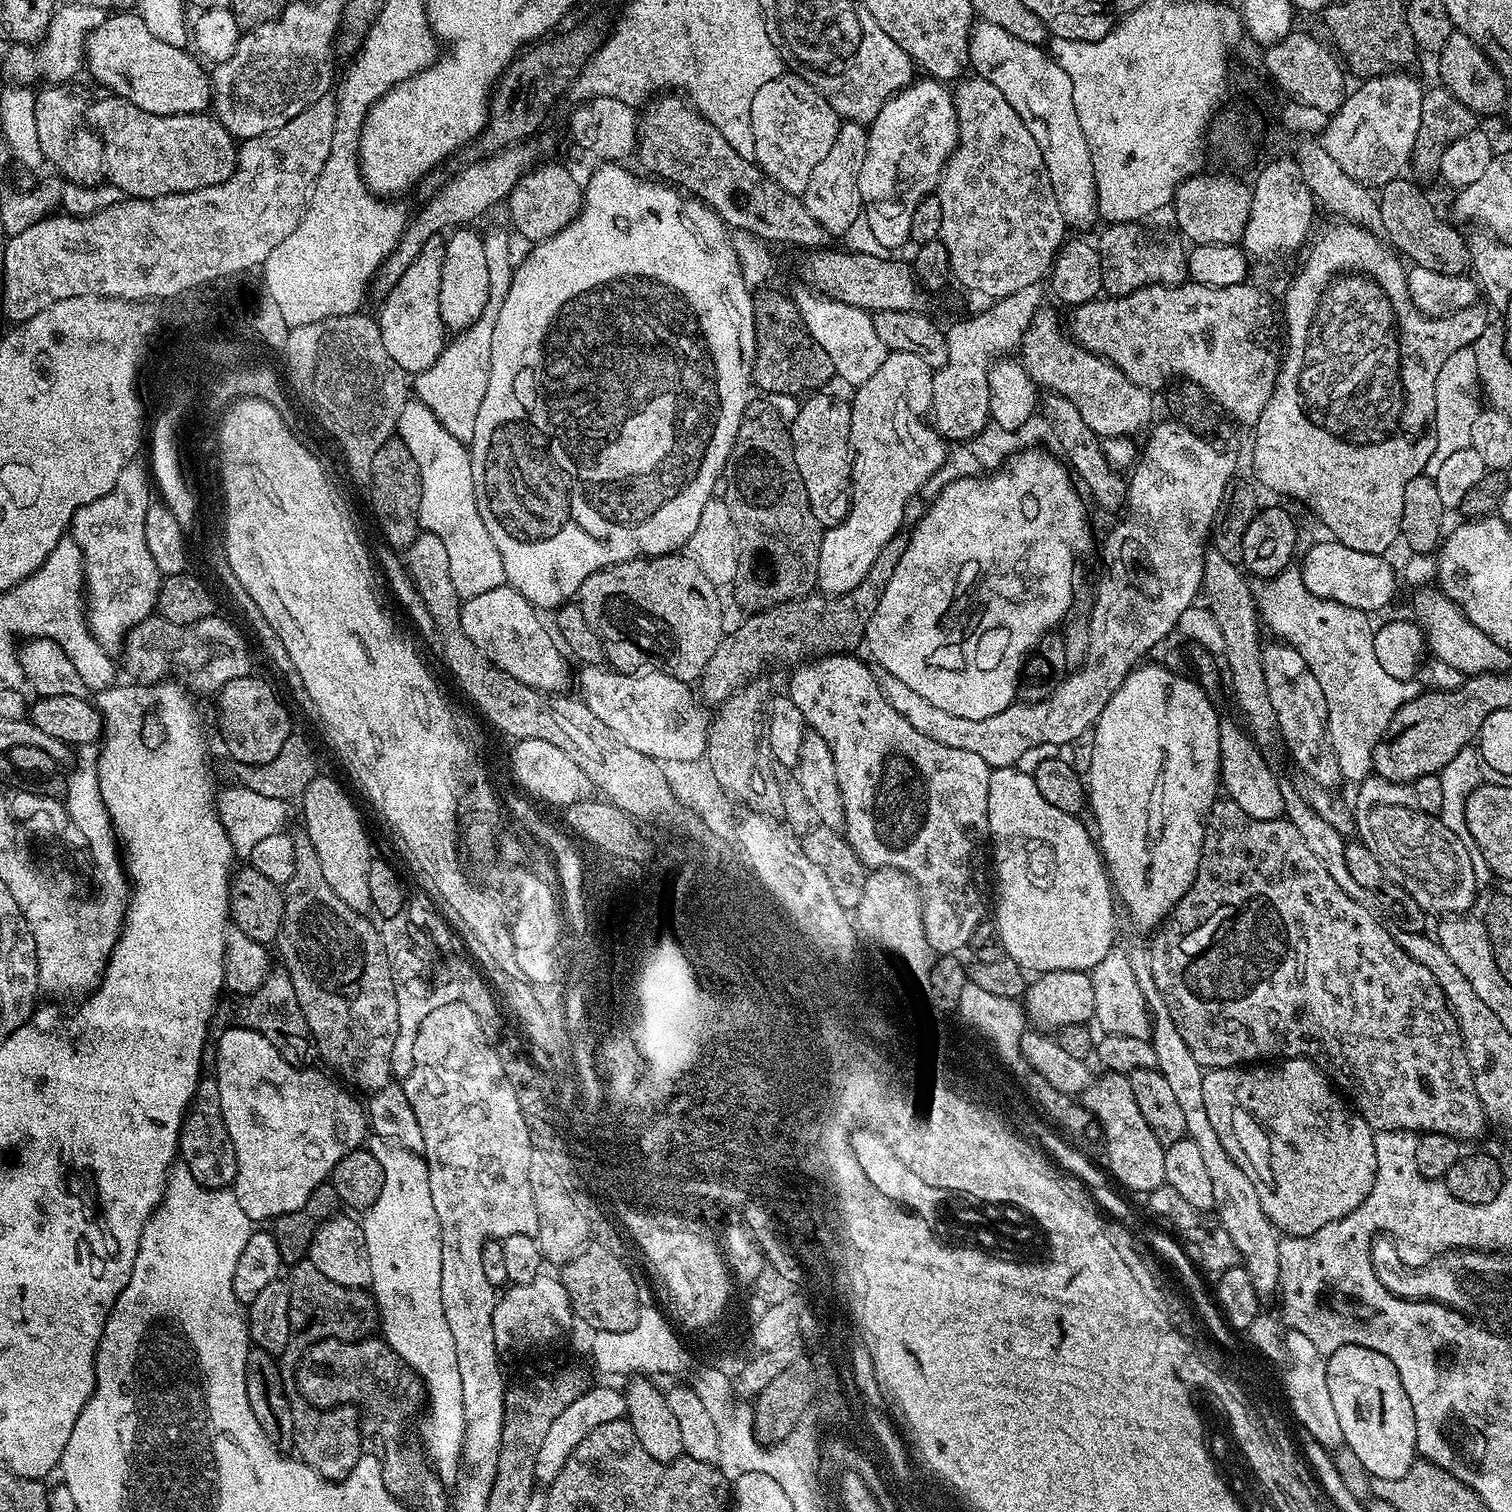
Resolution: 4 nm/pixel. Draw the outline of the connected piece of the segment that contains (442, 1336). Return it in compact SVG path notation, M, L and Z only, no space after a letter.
M380 1138L373 1139L373 1141L373 1144L370 1144L370 1151L374 1154L374 1158L380 1160L380 1165L384 1171L384 1181L378 1202L374 1202L374 1206L370 1206L367 1212L363 1213L362 1227L370 1254L370 1274L372 1275L370 1291L378 1309L379 1323L382 1325L382 1339L391 1346L394 1354L398 1354L398 1358L406 1361L414 1369L417 1376L424 1381L426 1388L436 1388L436 1392L456 1392L456 1388L452 1388L452 1384L456 1384L456 1380L452 1380L452 1376L456 1376L458 1370L458 1354L454 1354L454 1338L450 1335L450 1326L446 1326L446 1314L442 1310L442 1242L440 1241L438 1214L434 1214L434 1201L430 1199L428 1165L424 1163L423 1155L411 1152L409 1148L399 1147Z

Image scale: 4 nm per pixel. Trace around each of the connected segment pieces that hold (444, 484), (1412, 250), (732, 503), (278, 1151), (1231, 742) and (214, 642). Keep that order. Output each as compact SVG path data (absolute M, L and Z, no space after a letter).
M410 398L402 406L402 414L396 423L399 440L404 443L406 450L418 458L420 466L434 466L434 529L435 535L442 540L442 546L446 546L446 558L450 560L450 578L454 582L454 590L462 598L483 594L486 590L494 590L506 584L504 571L502 570L502 554L498 554L498 546L494 546L494 538L486 530L486 522L482 520L482 514L478 514L478 502L474 494L474 460L469 449L450 430L438 422L421 400Z
M1399 178L1386 182L1378 192L1380 228L1387 243L1401 257L1409 256L1415 267L1438 270L1438 274L1465 275L1472 266L1472 255L1468 249L1465 233L1462 234L1458 229L1451 228L1436 213L1436 208L1428 201L1427 194L1416 185L1419 183L1415 179L1407 179Z
M749 399L744 408L732 453L722 473L722 498L738 534L738 574L734 581L737 602L752 608L748 610L763 610L809 595L817 587L816 567L824 532L818 518L814 518L814 510L810 510L810 498L806 498L806 486L802 486L802 474L798 474L798 462L794 462L789 425L780 417L779 410L764 400Z
M225 1027L220 1033L214 1092L220 1097L222 1118L238 1162L234 1185L238 1206L254 1222L271 1222L290 1210L298 1210L316 1187L331 1177L334 1166L365 1143L364 1135L370 1132L365 1105L359 1104L335 1075L302 1067L306 1066L291 1064L270 1038L254 1030Z
M1221 723L1220 726L1220 783L1223 791L1235 799L1242 811L1250 818L1278 820L1284 816L1284 803L1280 789L1281 777L1272 773L1268 760L1243 727L1236 724Z
M158 614L147 616L145 620L134 625L124 638L122 657L124 656L125 670L132 675L129 677L140 682L159 682L172 677L179 681L181 685L189 686L188 684L193 684L194 687L211 693L219 690L228 680L251 675L254 665L253 657L245 652L245 647L248 644L247 639L240 634L239 630L230 621L224 620L219 614L211 617L208 626L208 633L203 636L202 633L196 632L200 630L195 627L175 624Z

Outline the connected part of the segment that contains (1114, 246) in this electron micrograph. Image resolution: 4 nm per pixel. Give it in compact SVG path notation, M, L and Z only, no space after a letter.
M1140 222L1108 224L1098 239L1102 286L1109 297L1125 296L1151 284L1182 284L1189 279L1188 252L1183 248L1185 245L1175 235L1155 236L1147 232L1144 226Z

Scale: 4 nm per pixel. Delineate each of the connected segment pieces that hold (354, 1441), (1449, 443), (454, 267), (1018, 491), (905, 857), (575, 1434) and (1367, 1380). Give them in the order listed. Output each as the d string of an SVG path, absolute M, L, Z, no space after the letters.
M299 1394L293 1395L291 1402L294 1418L292 1444L296 1448L295 1455L309 1464L323 1480L339 1482L347 1478L362 1455L361 1413L352 1406L315 1408Z
M1475 347L1454 350L1454 354L1450 354L1446 362L1442 362L1442 370L1438 370L1438 382L1434 386L1434 402L1436 403L1436 445L1427 466L1427 471L1432 474L1441 468L1442 462L1446 462L1450 454L1472 447L1470 430L1474 430L1474 418L1478 418L1482 410L1482 389Z
M461 226L455 229L455 231L453 231L451 235L449 235L444 241L445 256L442 258L441 262L441 282L438 284L437 302L438 310L440 311L441 322L444 324L445 329L447 329L447 331L452 334L463 332L465 328L469 328L469 326L471 326L471 324L476 321L478 314L482 314L482 309L484 306L486 306L487 295L490 294L490 274L486 267L486 250L484 249L484 238L479 231L476 233L474 229L475 227L472 226Z
M1040 446L1028 447L1013 453L1002 470L992 470L987 474L962 477L949 482L925 507L928 509L917 522L916 528L911 529L910 546L906 546L906 554L902 554L902 562L898 562L890 577L890 586L886 586L878 602L878 610L868 623L864 635L866 648L872 651L872 656L881 664L881 669L894 674L894 678L899 678L901 682L906 682L906 686L922 694L926 702L950 714L958 714L958 718L990 718L994 714L1002 714L1002 710L1010 707L1016 700L1016 685L1020 683L1025 660L1046 633L1061 627L1059 624L1063 622L1064 615L1072 608L1072 583L1078 572L1076 552L1082 551L1091 542L1092 532L1088 529L1088 512L1080 497L1081 489L1072 485L1074 476L1069 465L1059 455L1056 456L1043 452Z
M837 654L835 656L818 656L815 660L807 661L795 669L786 688L786 695L792 699L794 706L802 710L805 725L811 731L822 734L822 738L830 746L834 754L834 770L838 776L840 797L844 800L843 835L846 837L865 869L893 868L904 872L912 881L920 898L920 913L922 914L922 926L926 930L926 942L930 942L933 953L956 954L967 949L970 942L970 934L974 934L974 926L985 923L990 912L990 900L982 894L984 875L981 875L981 848L984 840L985 825L988 823L988 787L990 786L990 774L992 769L978 754L970 754L970 750L954 750L954 746L942 746L942 742L934 742L934 738L926 738L926 734L918 734L910 722L886 698L880 689L880 681L877 673L872 673L856 654Z
M619 1387L581 1391L580 1396L574 1398L574 1402L570 1402L570 1406L566 1406L566 1410L562 1410L562 1414L554 1418L554 1422L550 1422L550 1430L546 1430L546 1438L542 1438L542 1446L538 1446L536 1459L530 1464L530 1472L535 1483L551 1486L554 1478L562 1470L562 1466L566 1464L566 1458L574 1454L578 1442L582 1442L586 1434L590 1434L590 1430L598 1430L598 1426L606 1426L606 1422L625 1419L627 1410L624 1393Z
M1342 1346L1327 1357L1326 1386L1330 1386L1344 1444L1358 1456L1369 1475L1397 1480L1407 1474L1418 1460L1416 1423L1414 1406L1402 1390L1402 1378L1398 1378L1394 1362L1366 1346Z

